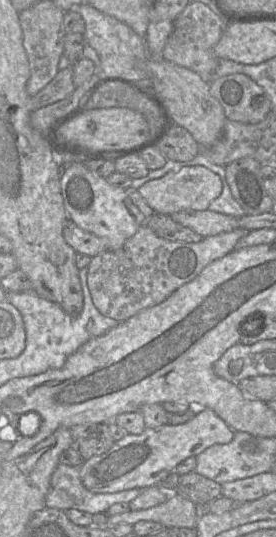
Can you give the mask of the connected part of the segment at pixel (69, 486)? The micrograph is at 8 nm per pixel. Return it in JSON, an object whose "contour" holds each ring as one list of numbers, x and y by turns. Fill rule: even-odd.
{"contour":[[59,463,50,481,46,507,58,510,76,509,92,515,103,513,117,503,130,503,144,489,130,489,116,493,92,493,82,484,79,467]]}

